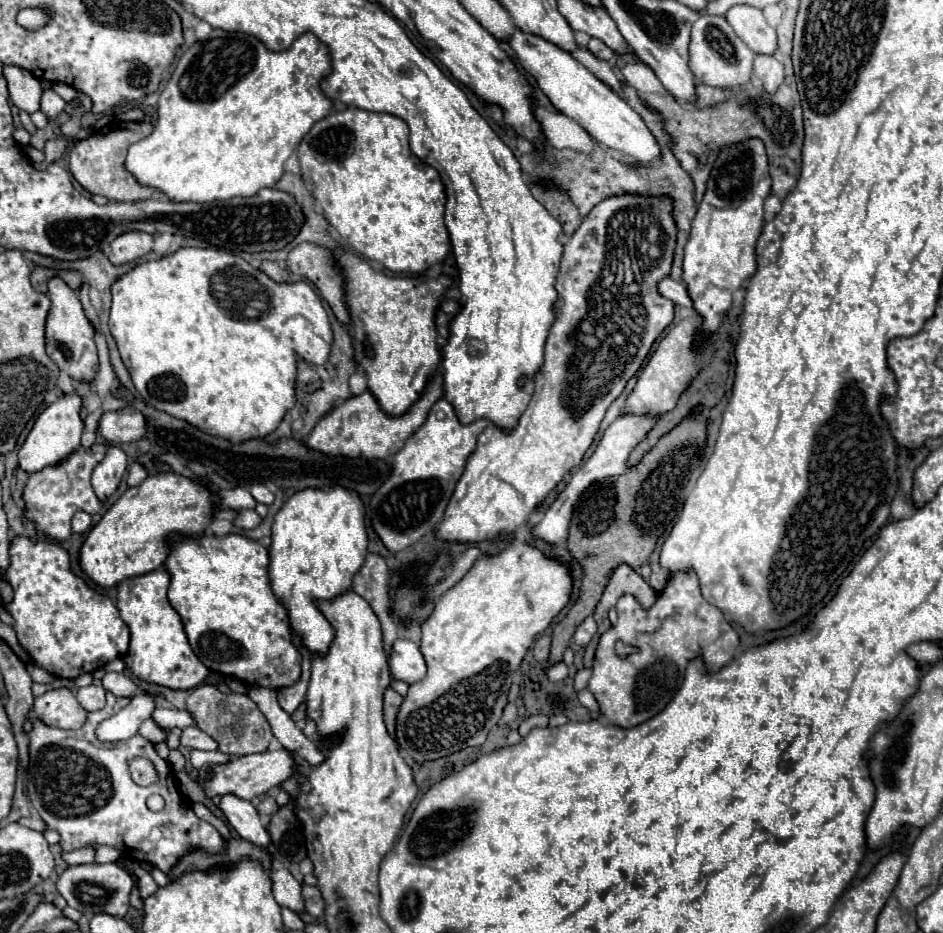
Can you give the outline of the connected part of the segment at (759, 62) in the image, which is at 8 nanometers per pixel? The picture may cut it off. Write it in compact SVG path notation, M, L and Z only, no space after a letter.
M758 55L754 59L754 75L762 79L762 85L766 93L776 93L776 89L784 81L784 69L782 63L774 55Z

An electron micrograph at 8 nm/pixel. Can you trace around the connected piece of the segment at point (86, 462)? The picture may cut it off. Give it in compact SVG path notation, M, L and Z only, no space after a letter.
M94 443L90 451L76 449L60 465L32 473L24 485L24 503L26 503L24 519L32 521L46 537L52 537L56 541L66 541L72 535L70 519L76 511L86 511L94 515L104 507L104 503L96 497L90 485L90 475L94 467L104 459L104 455L106 455L106 445Z

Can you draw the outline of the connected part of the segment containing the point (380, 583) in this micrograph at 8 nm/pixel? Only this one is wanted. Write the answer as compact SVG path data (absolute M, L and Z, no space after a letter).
M368 553L364 567L356 573L352 591L358 593L362 599L366 599L376 613L376 617L382 623L382 633L384 633L384 651L390 653L392 643L400 635L400 627L394 621L394 615L390 611L392 599L390 599L390 587L388 587L388 567L386 561L380 555Z

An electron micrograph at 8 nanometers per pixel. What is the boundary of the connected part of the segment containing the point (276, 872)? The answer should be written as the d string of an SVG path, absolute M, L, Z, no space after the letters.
M272 857L272 893L274 899L280 907L288 907L296 913L304 911L304 901L302 901L302 885L290 875L290 871L280 863L276 857Z

